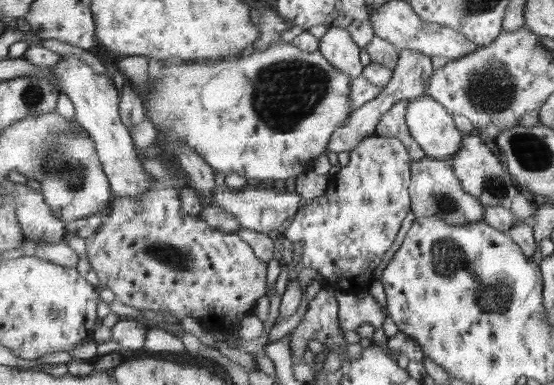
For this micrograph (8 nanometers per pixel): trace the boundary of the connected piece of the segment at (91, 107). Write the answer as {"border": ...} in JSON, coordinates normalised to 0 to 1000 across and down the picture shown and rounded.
{"border":[[[130,143],[114,148],[112,161],[94,174],[94,187],[110,239],[126,255],[135,281],[137,317],[161,345],[175,382],[190,452],[199,468],[204,512],[249,514],[264,504],[283,462],[264,444],[262,426],[238,369],[233,332],[220,314],[215,286],[218,249],[197,190],[175,192],[155,161]]]}

